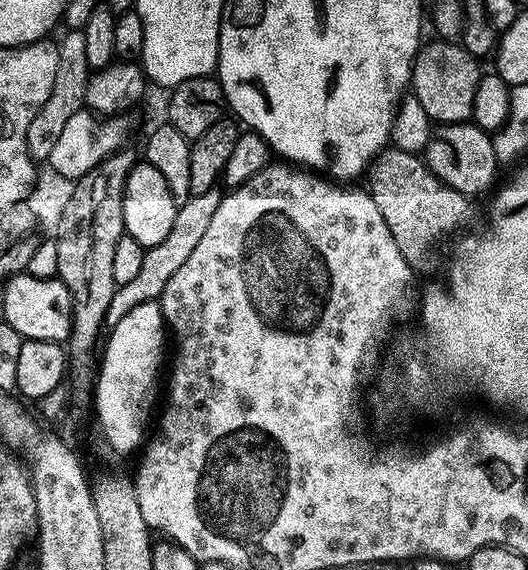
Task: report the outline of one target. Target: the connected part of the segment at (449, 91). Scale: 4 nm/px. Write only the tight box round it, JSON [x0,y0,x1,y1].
[411,42,482,125]

